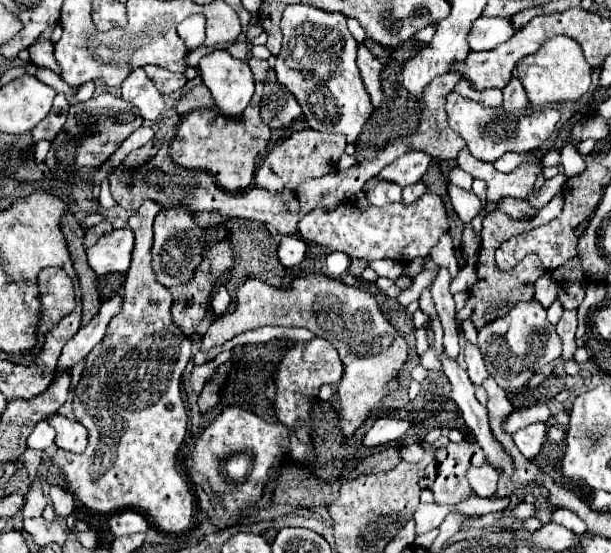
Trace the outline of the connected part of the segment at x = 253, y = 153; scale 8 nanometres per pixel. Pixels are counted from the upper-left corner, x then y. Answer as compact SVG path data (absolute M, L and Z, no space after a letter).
M249 57L247 59L253 75L255 75L255 95L249 103L249 107L243 111L243 119L225 119L213 109L193 111L181 119L181 125L177 127L177 135L171 143L171 157L175 163L187 169L205 169L209 171L217 183L229 191L229 193L241 193L253 185L255 175L255 163L257 157L267 149L267 143L271 139L271 127L265 125L259 117L259 97L263 91L263 81L267 75L267 61Z

